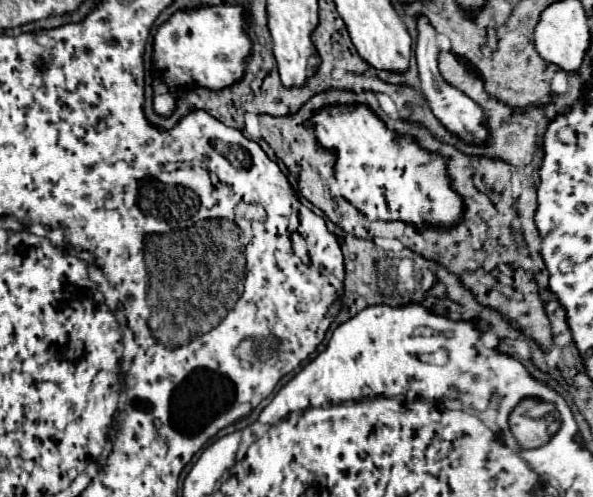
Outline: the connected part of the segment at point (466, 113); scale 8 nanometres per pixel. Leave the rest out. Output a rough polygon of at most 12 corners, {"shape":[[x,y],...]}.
{"shape":[[418,16],[420,90],[466,142],[488,140],[484,112],[438,72],[436,30]]}

